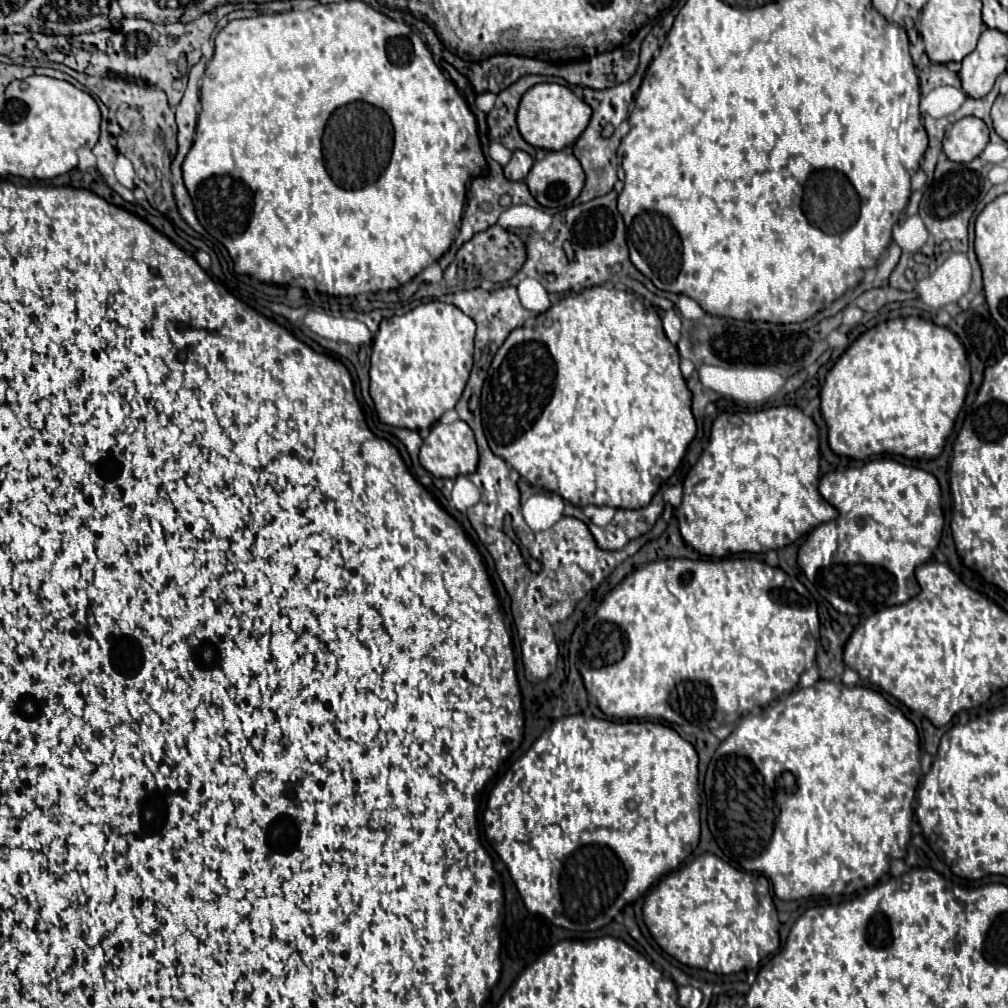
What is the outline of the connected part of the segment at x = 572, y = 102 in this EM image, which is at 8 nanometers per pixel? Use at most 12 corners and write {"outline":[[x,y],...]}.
{"outline":[[535,84],[519,104],[535,148],[573,146],[591,108],[561,84]]}

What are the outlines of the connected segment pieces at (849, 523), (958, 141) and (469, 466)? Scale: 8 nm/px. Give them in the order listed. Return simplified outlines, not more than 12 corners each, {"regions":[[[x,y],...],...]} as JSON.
{"regions":[[[895,460],[825,474],[839,518],[797,564],[837,612],[919,594],[937,478]],[[967,116],[951,124],[943,152],[971,162],[989,144],[983,120]],[[437,422],[423,440],[421,466],[435,478],[477,470],[473,430]]]}

